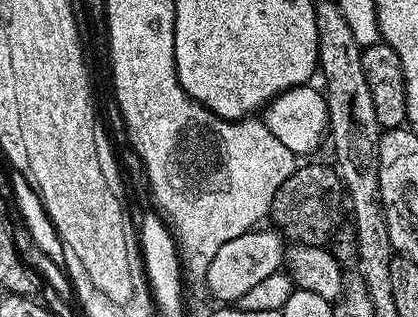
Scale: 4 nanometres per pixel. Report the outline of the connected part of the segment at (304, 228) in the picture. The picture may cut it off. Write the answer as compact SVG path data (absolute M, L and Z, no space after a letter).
M312 162L309 166L297 165L296 171L274 192L270 222L289 243L302 246L329 245L332 233L340 222L340 201L346 198L344 183L331 165L323 166L320 162Z

